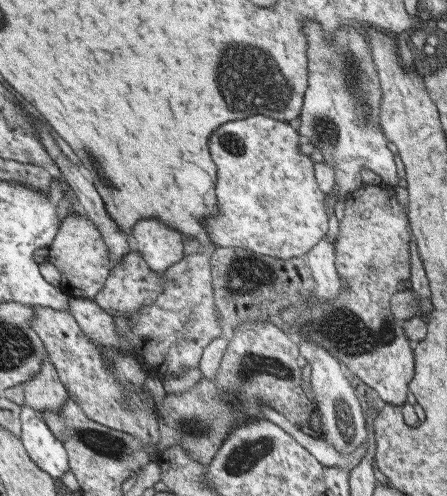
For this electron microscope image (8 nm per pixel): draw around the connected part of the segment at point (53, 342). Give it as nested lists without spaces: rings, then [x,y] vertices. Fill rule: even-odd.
[[[39,305],[31,307],[33,315],[32,329],[40,337],[40,341],[44,343],[47,358],[55,367],[59,380],[68,391],[68,396],[79,405],[85,416],[107,428],[126,432],[146,446],[157,444],[160,437],[159,422],[155,422],[153,410],[147,404],[147,400],[141,402],[143,396],[139,392],[139,386],[143,384],[145,374],[143,374],[141,366],[137,364],[137,360],[133,360],[131,354],[120,354],[116,350],[104,350],[104,346],[100,346],[100,343],[93,341],[92,338],[83,333],[82,328],[77,324],[76,319],[73,318],[69,310],[56,311]]]

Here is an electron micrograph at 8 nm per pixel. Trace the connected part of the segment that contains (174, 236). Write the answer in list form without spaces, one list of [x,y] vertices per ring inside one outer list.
[[[141,219],[129,232],[137,242],[137,252],[141,253],[148,267],[157,273],[175,264],[183,255],[184,237],[157,219]]]

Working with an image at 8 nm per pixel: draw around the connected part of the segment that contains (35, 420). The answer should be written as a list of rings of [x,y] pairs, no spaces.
[[[23,404],[20,407],[20,441],[29,458],[53,478],[69,471],[68,456],[64,446],[47,428],[39,412]]]

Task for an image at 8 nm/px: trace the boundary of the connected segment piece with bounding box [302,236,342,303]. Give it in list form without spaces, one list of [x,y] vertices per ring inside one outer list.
[[[325,236],[302,256],[314,280],[313,301],[317,299],[318,303],[332,301],[341,290],[342,283],[334,265],[334,254],[334,241],[329,242]]]

